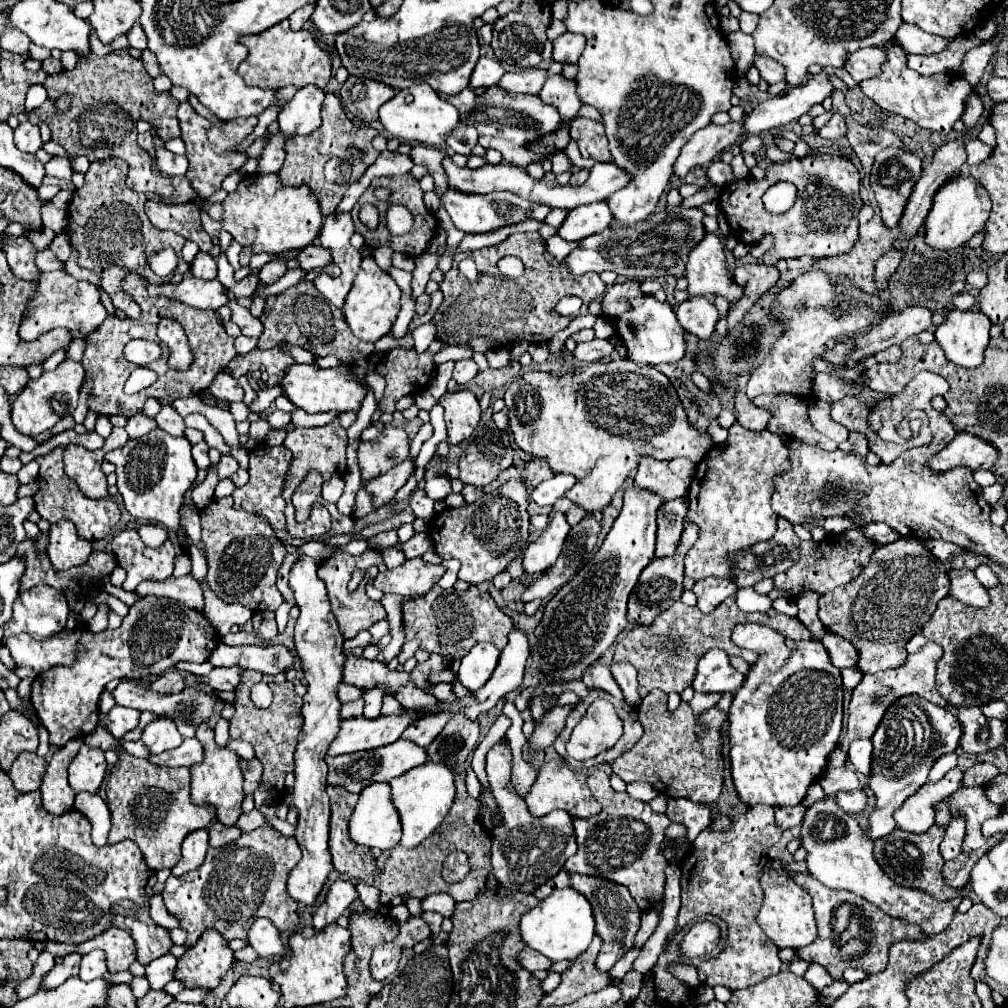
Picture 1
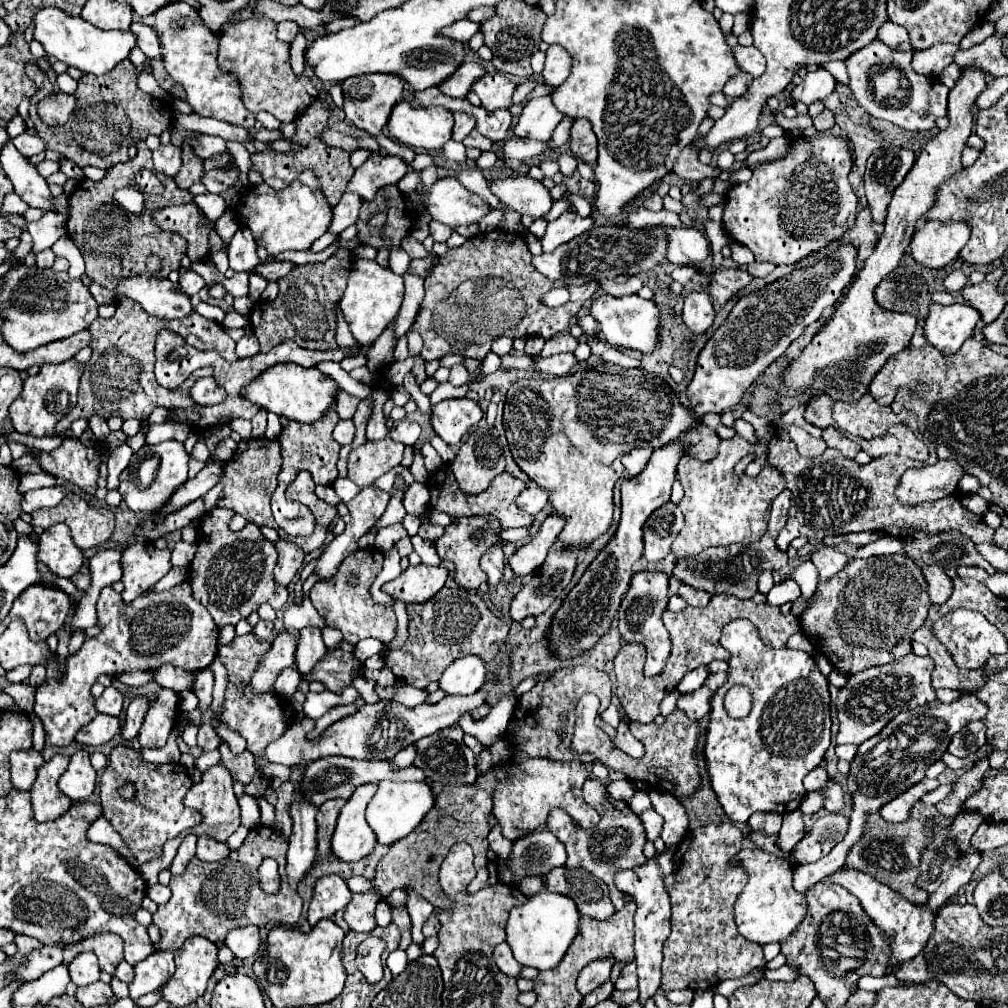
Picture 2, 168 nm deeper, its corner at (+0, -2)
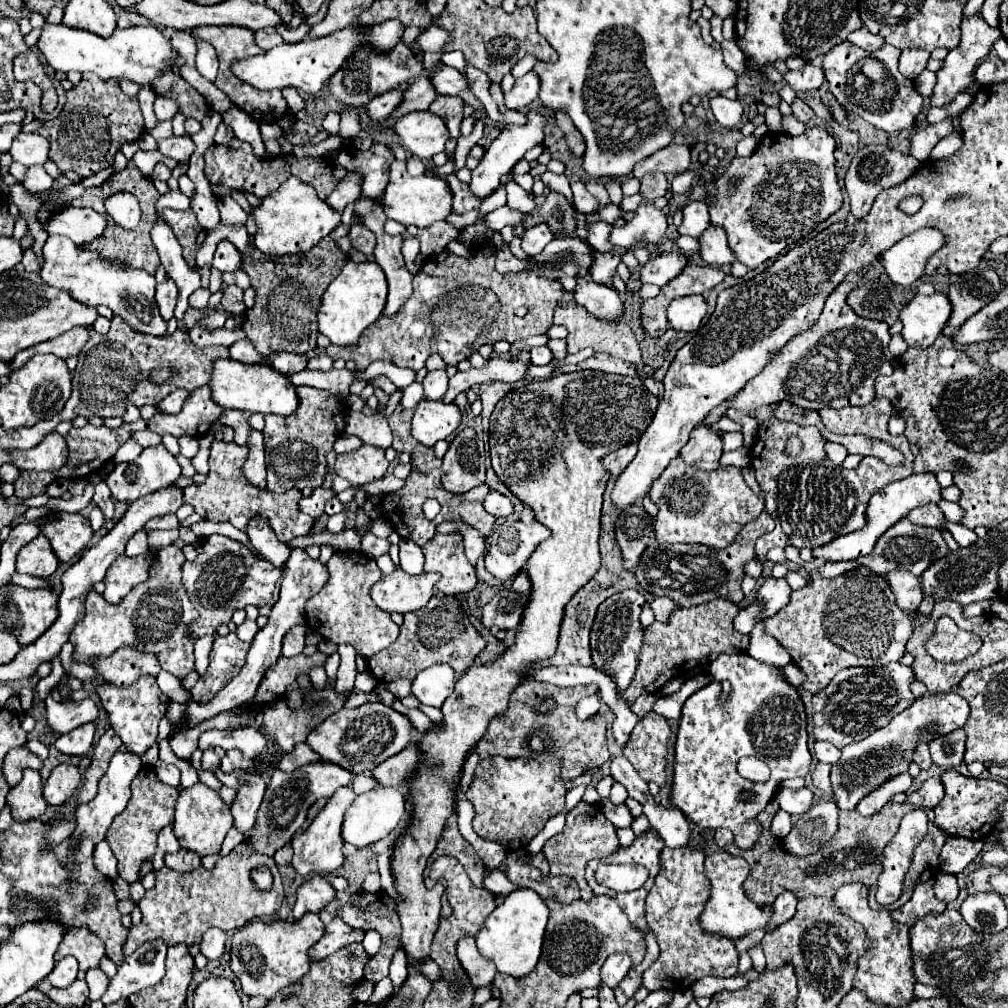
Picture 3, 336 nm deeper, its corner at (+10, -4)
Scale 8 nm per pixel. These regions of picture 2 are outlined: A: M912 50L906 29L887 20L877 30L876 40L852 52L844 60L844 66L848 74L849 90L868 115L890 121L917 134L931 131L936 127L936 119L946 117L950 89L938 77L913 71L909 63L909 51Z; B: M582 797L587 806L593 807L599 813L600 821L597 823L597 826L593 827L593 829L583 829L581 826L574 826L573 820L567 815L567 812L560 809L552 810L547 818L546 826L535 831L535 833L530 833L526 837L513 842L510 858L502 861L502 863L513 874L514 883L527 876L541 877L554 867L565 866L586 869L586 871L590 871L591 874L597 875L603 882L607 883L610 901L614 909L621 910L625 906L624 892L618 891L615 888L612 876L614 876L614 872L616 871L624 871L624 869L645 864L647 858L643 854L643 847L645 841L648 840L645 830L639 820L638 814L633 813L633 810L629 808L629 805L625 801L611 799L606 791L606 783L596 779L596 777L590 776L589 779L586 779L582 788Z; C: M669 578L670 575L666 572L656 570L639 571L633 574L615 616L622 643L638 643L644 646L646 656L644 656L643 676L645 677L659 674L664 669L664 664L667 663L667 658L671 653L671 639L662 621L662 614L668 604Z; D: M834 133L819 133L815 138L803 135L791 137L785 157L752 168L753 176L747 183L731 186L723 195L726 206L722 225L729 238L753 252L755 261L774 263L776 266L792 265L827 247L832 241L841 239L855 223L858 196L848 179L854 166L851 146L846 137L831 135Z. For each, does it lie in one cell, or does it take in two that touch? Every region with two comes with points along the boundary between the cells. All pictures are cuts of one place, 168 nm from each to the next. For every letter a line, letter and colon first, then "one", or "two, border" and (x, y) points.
A: two, border (875, 40), (883, 42), (893, 50), (908, 51)
B: two, border (546, 825), (547, 829), (565, 849), (565, 865)
C: one
D: one

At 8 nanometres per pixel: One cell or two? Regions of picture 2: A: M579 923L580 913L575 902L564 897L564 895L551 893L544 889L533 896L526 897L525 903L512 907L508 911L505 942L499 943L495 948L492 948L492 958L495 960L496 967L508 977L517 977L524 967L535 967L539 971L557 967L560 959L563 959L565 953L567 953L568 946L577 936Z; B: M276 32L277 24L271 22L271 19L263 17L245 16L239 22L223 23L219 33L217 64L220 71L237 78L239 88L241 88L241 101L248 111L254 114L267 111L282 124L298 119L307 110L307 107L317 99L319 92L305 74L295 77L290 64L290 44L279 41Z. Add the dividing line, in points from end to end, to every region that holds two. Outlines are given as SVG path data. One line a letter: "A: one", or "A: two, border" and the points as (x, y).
A: two, border (506, 941), (512, 956), (522, 967)
B: one

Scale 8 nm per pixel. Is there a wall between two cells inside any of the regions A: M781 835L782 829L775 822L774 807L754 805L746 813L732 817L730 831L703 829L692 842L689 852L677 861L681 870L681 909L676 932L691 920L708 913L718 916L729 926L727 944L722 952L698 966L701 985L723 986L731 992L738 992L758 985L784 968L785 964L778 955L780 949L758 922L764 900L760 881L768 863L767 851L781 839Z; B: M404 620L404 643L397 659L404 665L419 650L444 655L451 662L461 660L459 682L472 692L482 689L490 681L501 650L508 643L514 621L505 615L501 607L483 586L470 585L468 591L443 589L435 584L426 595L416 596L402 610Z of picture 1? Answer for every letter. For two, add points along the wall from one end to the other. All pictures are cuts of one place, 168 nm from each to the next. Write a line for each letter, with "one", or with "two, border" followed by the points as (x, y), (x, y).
A: one
B: two, border (500, 650), (491, 642), (479, 641), (461, 659)

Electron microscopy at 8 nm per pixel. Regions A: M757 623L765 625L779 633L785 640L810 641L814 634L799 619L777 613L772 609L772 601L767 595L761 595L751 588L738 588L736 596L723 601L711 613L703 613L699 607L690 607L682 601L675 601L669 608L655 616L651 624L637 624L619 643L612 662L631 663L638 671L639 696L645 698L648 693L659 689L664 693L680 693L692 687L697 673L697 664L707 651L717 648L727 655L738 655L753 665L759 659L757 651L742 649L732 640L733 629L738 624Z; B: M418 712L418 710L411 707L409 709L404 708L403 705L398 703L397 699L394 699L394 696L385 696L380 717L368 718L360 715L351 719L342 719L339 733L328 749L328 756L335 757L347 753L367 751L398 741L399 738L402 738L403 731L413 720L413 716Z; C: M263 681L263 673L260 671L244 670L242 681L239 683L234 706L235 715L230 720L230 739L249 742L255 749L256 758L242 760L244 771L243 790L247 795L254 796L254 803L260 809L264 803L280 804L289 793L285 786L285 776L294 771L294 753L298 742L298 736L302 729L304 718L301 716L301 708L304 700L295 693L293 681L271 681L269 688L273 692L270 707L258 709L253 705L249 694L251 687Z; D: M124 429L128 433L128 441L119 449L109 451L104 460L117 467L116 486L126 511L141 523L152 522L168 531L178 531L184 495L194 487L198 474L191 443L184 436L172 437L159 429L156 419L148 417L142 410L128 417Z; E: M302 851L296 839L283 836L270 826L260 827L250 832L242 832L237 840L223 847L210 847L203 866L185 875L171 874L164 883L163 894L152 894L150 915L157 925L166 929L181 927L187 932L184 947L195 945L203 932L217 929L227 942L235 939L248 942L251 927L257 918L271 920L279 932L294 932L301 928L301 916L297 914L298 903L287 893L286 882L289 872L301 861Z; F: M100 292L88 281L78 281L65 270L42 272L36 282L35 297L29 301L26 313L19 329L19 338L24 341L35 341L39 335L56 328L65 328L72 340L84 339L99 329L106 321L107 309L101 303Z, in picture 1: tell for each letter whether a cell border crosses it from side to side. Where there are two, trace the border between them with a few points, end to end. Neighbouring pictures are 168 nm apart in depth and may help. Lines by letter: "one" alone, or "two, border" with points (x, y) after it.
A: two, border (736, 596), (736, 606), (742, 612), (765, 612), (771, 607)
B: two, border (406, 709), (401, 715), (380, 715)
C: two, border (256, 757), (263, 770), (261, 781), (254, 791), (254, 795)
D: two, border (157, 428), (137, 438), (129, 438)
E: two, border (162, 895), (161, 898), (164, 906), (177, 919), (180, 926)
F: one

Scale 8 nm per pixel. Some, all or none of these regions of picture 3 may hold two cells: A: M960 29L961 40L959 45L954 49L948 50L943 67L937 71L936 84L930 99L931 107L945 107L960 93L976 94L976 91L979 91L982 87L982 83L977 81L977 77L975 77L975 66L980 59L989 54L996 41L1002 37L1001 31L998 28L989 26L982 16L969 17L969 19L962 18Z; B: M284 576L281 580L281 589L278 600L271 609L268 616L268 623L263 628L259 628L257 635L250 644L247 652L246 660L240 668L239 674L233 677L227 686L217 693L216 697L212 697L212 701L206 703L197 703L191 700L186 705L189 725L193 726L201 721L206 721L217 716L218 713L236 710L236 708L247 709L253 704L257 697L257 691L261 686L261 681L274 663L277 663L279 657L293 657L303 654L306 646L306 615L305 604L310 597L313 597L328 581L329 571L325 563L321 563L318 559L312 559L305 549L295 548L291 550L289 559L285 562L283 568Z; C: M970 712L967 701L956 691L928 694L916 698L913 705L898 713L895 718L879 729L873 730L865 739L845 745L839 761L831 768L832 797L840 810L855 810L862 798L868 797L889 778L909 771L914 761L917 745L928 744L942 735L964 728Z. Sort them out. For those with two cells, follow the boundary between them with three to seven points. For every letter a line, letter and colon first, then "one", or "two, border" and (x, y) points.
A: one
B: two, border (305, 624), (295, 624), (284, 635), (281, 646), (282, 655)
C: one

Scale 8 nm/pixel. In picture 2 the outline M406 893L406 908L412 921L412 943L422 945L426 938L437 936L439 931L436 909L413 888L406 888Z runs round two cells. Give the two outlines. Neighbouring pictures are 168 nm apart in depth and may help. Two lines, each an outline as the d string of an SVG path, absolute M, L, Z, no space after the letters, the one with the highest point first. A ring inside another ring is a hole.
M406 888L406 893L406 908L412 921L412 943L422 945L426 939L422 933L423 923L430 915L436 913L436 909L413 888Z
M432 914L430 917L425 920L425 923L423 923L422 926L422 933L423 936L426 938L429 938L431 936L437 936L437 933L439 931L440 924L437 918L437 914Z

